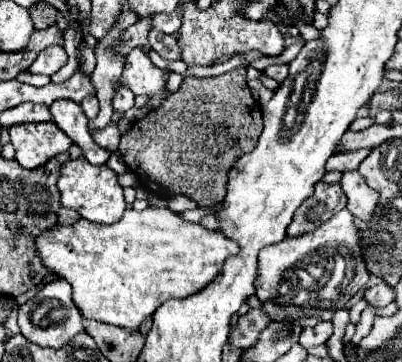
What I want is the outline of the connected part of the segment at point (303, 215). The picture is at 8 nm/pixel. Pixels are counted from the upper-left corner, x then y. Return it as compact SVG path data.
M316 183L316 193L300 205L296 211L296 217L292 219L292 225L288 227L288 237L302 235L304 231L314 231L318 225L328 221L334 213L346 207L344 191L340 189L340 183Z

